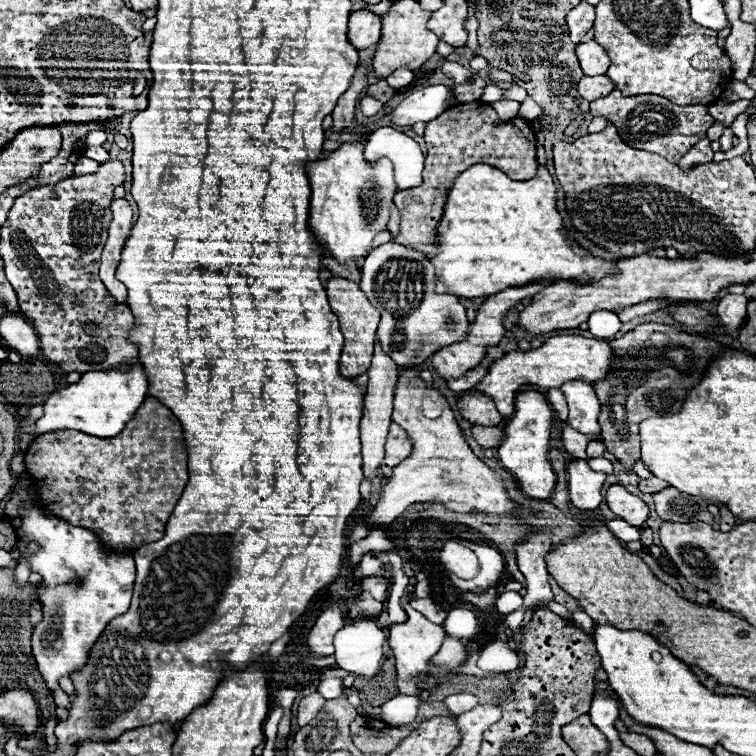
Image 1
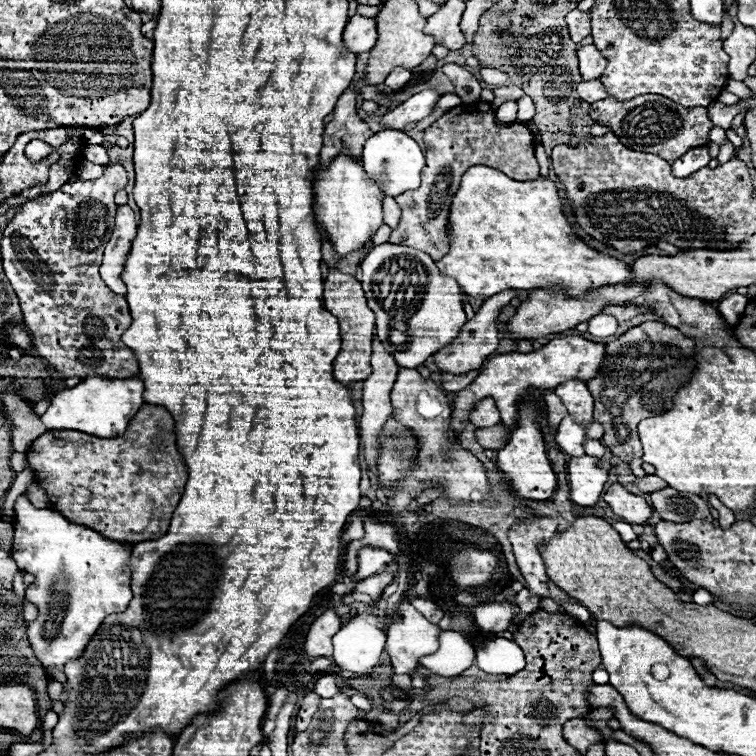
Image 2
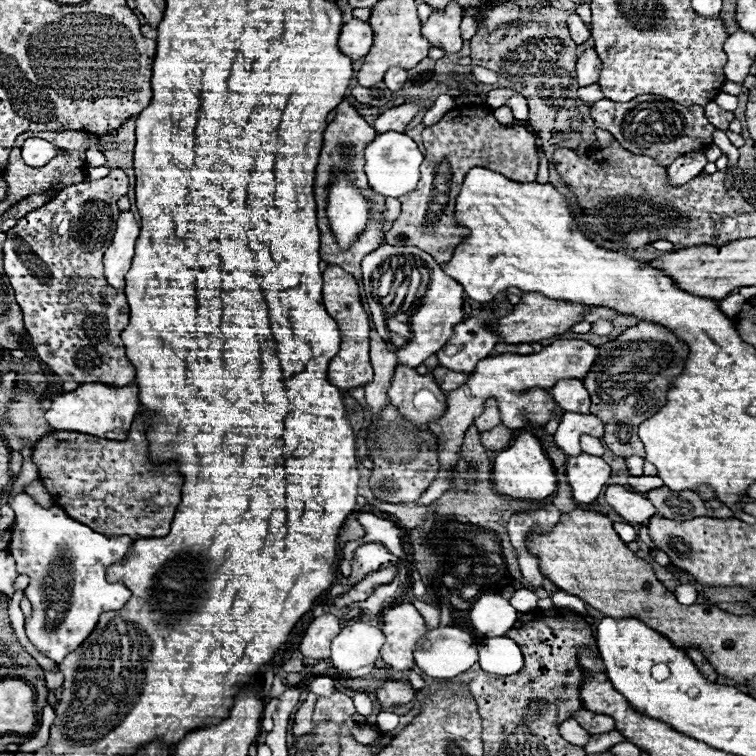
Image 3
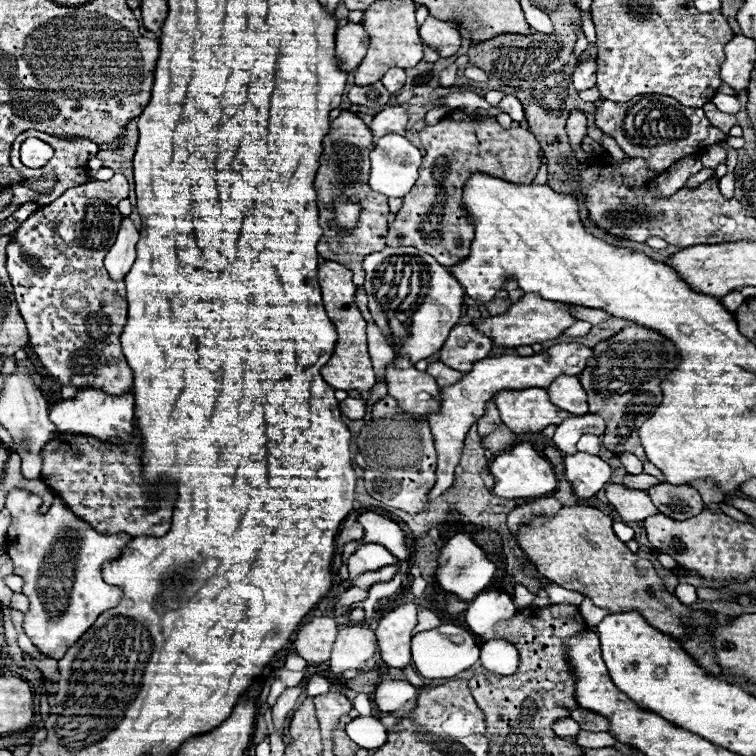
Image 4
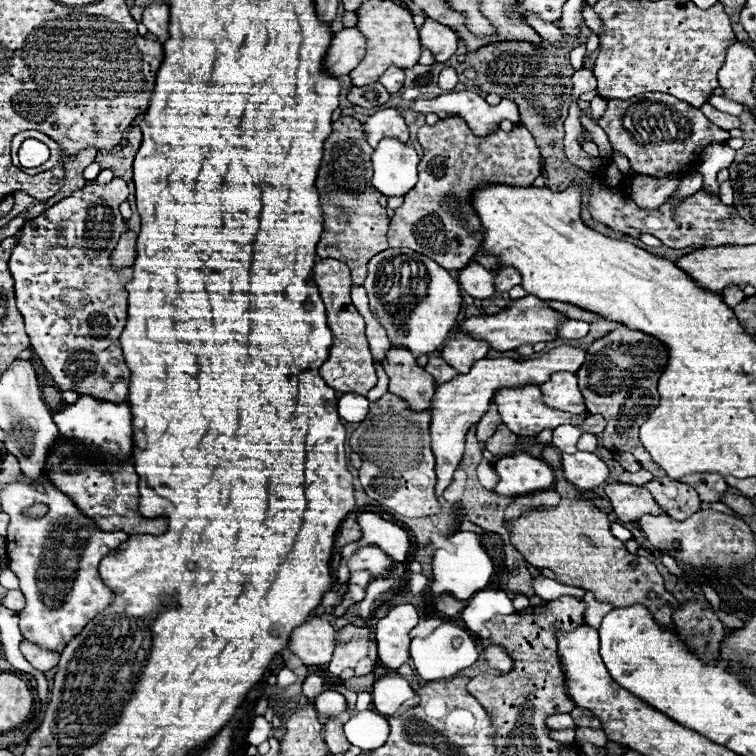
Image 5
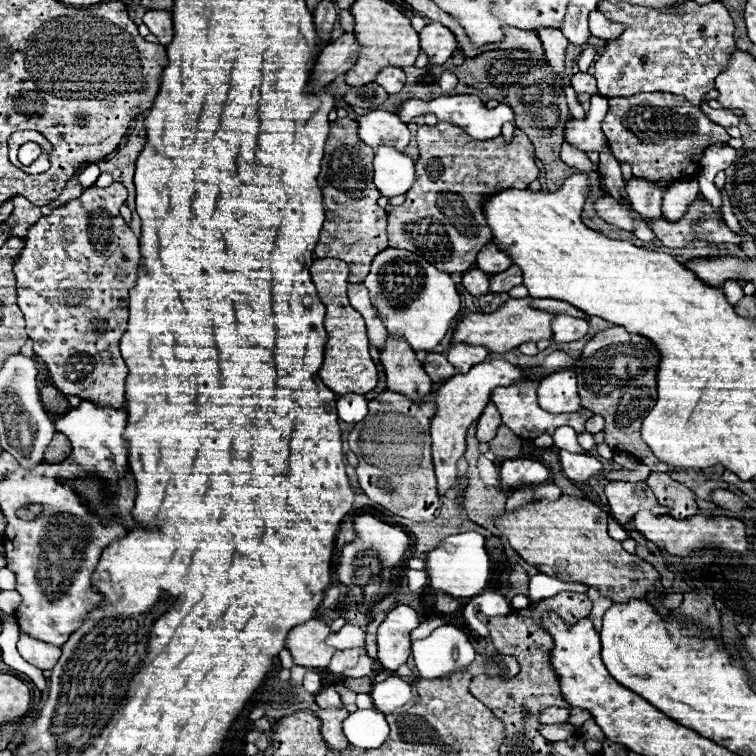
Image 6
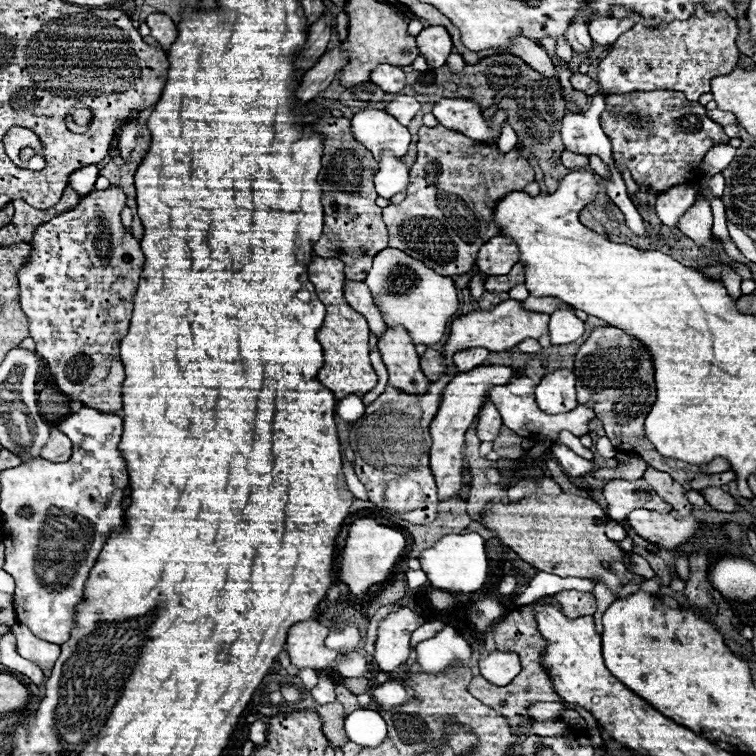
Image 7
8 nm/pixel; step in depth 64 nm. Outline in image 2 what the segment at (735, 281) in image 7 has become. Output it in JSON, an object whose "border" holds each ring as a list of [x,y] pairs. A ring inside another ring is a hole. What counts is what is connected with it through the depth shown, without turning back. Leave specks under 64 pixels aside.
{"border":[[[732,294],[728,298],[722,298],[720,300],[720,314],[722,314],[724,322],[730,326],[736,326],[744,314],[746,304],[748,304],[748,296],[742,296],[742,294]]]}

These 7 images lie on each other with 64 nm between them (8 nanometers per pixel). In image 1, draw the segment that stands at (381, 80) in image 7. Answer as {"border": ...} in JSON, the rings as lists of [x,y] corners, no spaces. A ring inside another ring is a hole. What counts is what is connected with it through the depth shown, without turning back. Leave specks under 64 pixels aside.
{"border":[[[398,68],[398,70],[394,70],[394,72],[386,78],[386,82],[388,82],[392,88],[400,90],[400,88],[408,86],[408,84],[412,82],[412,78],[414,78],[414,72],[412,72],[412,70],[408,70],[408,68]]]}

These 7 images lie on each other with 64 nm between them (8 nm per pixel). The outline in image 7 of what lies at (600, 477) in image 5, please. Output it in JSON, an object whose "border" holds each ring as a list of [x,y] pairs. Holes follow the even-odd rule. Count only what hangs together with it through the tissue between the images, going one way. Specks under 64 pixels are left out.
{"border":[[[554,444],[552,446],[552,456],[560,462],[562,470],[572,476],[572,478],[582,478],[586,476],[588,472],[596,470],[594,462],[592,460],[586,460],[586,458],[580,458],[578,454],[574,454],[572,450],[568,450],[566,446],[560,446],[560,444]]]}

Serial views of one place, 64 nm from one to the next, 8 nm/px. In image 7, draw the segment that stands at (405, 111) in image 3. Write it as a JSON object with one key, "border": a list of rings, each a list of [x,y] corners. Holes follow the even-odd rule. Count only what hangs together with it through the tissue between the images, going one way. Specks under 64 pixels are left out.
{"border":[[[362,110],[352,118],[352,132],[378,160],[380,150],[392,150],[396,156],[404,156],[410,144],[410,132],[394,116],[384,110]]]}

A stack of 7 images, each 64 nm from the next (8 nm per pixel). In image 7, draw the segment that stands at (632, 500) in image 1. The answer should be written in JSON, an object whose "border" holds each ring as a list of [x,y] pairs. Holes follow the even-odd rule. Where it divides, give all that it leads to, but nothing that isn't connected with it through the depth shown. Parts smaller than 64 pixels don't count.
{"border":[[[608,480],[604,486],[604,498],[608,502],[608,516],[616,522],[624,522],[636,508],[656,510],[660,514],[668,514],[672,510],[670,504],[662,502],[662,498],[656,496],[644,480]]]}

